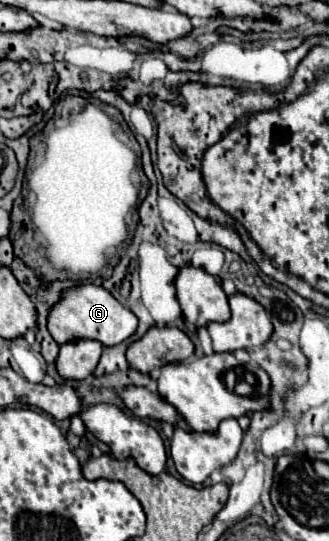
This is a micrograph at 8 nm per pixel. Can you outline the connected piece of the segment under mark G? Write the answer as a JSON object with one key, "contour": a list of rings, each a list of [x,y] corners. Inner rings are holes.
{"contour":[[[80,284],[64,290],[48,314],[48,330],[58,344],[76,338],[92,338],[104,346],[114,346],[126,340],[136,330],[136,326],[138,318],[128,308],[124,308],[106,288],[94,284]]]}

